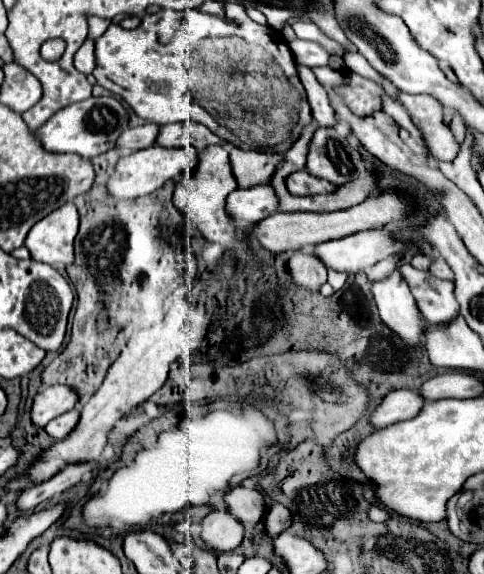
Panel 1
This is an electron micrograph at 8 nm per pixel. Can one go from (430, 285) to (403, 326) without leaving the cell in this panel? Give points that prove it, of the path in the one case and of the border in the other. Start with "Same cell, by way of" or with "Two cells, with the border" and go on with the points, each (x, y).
Two cells, with the border (398, 265), (401, 275), (404, 276), (405, 281), (408, 283), (410, 292), (413, 294), (414, 300), (417, 302), (417, 307), (420, 309), (421, 315)

